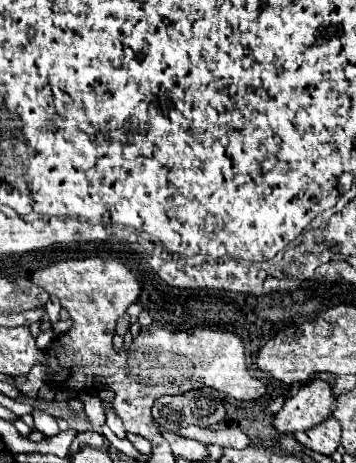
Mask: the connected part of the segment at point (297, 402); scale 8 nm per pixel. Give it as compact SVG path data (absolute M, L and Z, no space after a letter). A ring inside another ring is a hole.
M314 379L298 389L296 395L288 397L282 409L274 415L272 427L280 435L306 431L330 417L334 407L332 387L326 381Z

